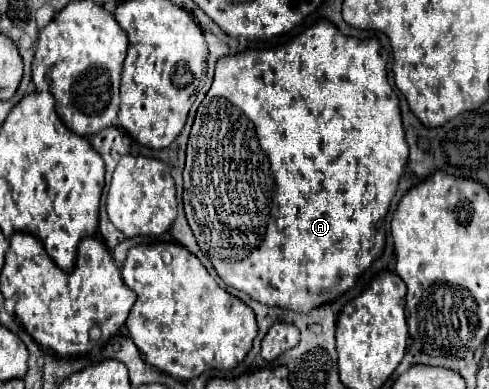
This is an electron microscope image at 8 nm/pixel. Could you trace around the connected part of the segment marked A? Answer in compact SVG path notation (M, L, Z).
M328 20L314 24L312 28L302 32L296 40L282 44L278 48L260 50L260 52L246 50L234 56L222 56L216 62L212 88L208 90L208 94L204 96L198 108L188 138L182 202L184 202L188 224L198 240L200 250L208 256L214 270L228 286L250 294L256 302L262 302L266 306L288 308L294 312L310 312L312 308L326 304L338 298L340 294L344 294L346 290L350 290L356 278L376 258L380 258L386 240L384 220L408 160L408 144L404 138L398 96L388 84L386 62L388 62L388 52L382 48L382 44L376 38L358 40L358 38L344 36Z

